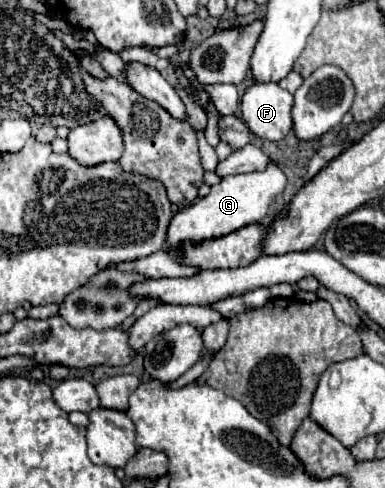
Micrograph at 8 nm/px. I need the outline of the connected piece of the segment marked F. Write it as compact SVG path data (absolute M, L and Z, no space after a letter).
M253 82L241 98L241 114L253 134L265 140L283 140L291 132L293 94L279 84Z

